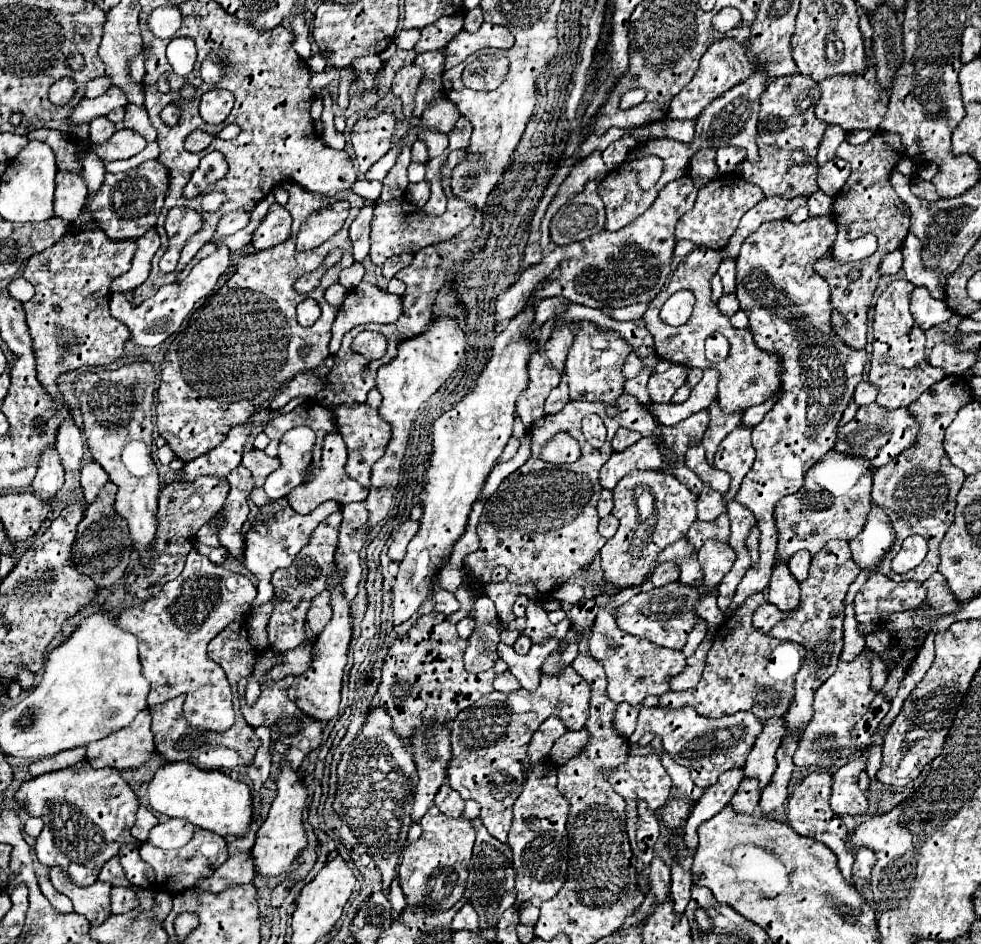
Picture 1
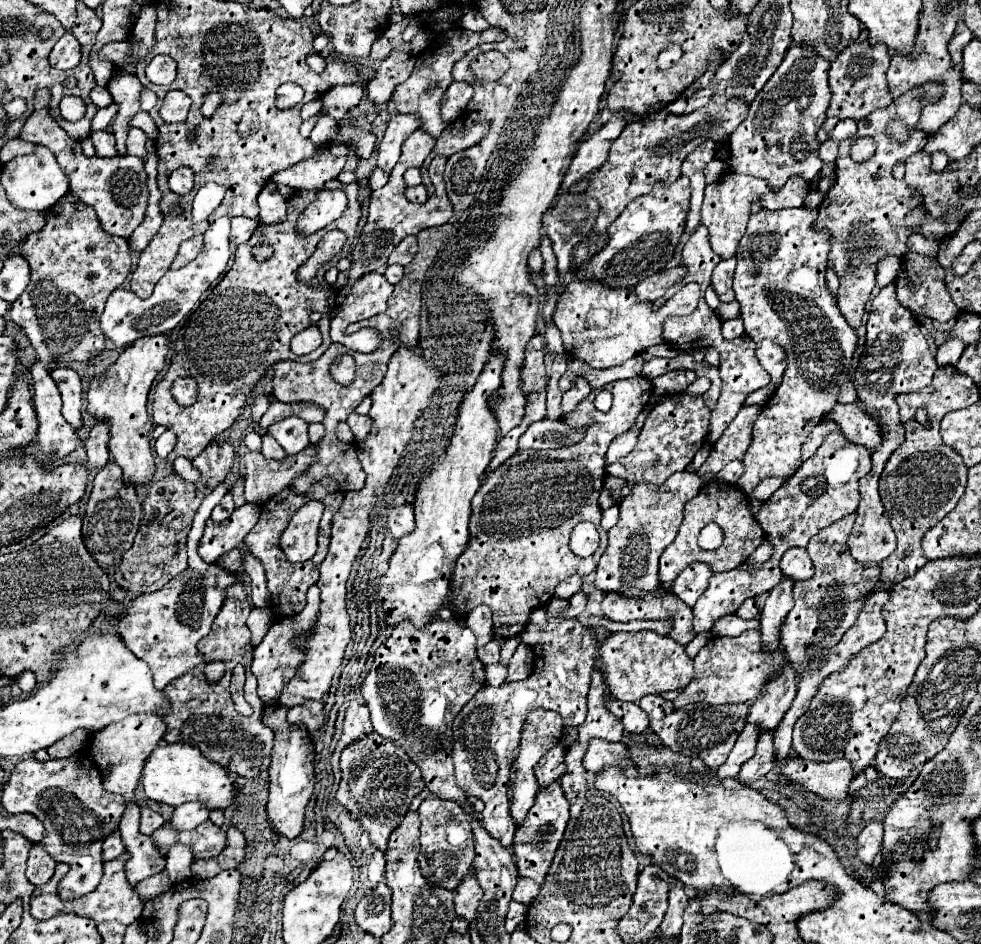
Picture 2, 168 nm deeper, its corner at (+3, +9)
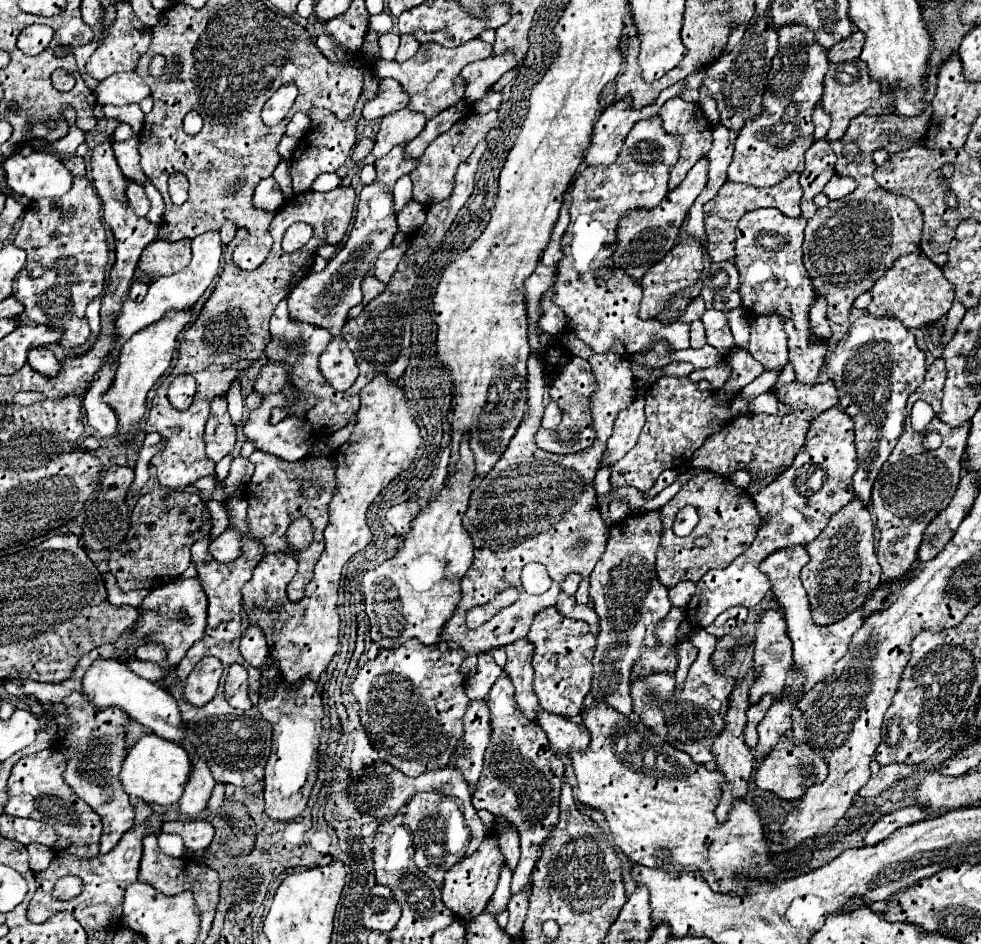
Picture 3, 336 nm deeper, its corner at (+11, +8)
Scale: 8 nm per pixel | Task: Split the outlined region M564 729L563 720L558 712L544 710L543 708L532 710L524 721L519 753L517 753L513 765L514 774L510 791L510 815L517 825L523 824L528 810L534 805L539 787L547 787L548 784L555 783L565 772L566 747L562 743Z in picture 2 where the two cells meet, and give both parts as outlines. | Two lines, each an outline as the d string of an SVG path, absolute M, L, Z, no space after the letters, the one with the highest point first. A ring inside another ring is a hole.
M543 708L532 710L532 712L528 714L528 717L526 717L526 721L524 721L519 753L517 753L513 765L514 774L512 776L510 791L510 815L517 825L523 824L524 817L527 816L528 810L534 805L536 793L538 793L539 790L539 785L534 773L535 766L542 756L544 756L544 753L562 742L564 729L563 720L558 712L544 710Z
M562 742L553 746L536 764L534 773L539 787L547 787L563 776L566 769L565 749Z

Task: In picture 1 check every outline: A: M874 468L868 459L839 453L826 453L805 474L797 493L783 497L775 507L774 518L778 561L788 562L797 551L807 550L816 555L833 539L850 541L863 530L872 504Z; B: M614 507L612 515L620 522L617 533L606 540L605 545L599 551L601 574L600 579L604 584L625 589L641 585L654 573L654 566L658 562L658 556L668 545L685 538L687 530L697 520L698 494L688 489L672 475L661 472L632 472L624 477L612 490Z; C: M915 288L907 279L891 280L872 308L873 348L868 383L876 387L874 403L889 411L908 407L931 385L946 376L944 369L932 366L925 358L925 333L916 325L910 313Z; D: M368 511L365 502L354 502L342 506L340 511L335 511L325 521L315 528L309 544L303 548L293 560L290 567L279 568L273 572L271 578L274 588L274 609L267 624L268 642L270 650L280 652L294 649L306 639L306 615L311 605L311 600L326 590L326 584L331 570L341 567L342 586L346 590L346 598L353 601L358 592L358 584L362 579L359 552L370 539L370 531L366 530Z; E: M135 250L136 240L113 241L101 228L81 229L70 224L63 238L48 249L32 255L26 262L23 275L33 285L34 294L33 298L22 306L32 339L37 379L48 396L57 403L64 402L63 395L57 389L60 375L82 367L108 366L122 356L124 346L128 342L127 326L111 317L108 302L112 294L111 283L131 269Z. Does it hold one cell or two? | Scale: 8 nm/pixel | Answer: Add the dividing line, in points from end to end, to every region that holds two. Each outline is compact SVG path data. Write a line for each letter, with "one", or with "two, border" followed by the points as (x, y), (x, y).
A: one
B: one
C: one
D: two, border (340, 509), (341, 519), (334, 554), (334, 561), (337, 564)
E: one

